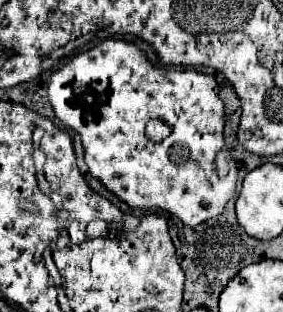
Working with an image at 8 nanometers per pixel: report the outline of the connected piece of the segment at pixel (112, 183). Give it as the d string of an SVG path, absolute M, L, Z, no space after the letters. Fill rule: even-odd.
M103 40L95 48L79 52L71 62L53 72L47 92L55 116L67 128L79 132L85 148L85 164L89 166L89 174L97 178L131 210L159 208L177 216L187 226L199 226L201 222L219 216L225 204L235 194L235 166L231 166L231 172L225 176L219 176L215 168L215 158L219 150L225 148L225 122L219 86L213 76L201 74L197 70L159 68L147 62L143 52L133 42ZM153 118L171 126L171 134L161 144L153 144L145 138L145 126Z

